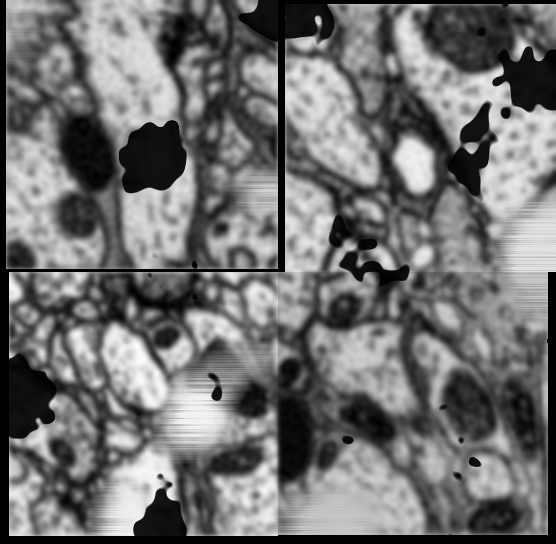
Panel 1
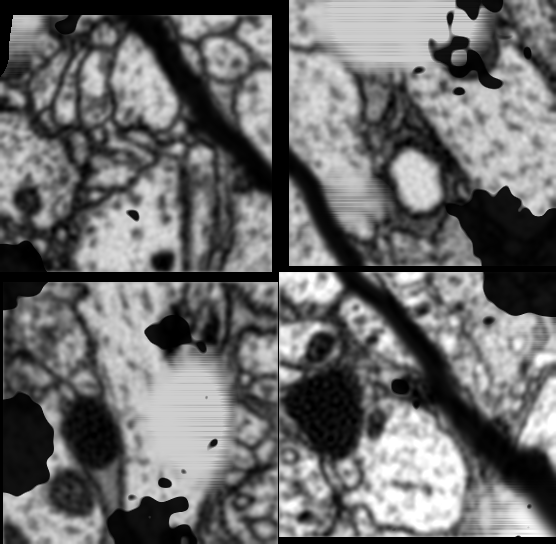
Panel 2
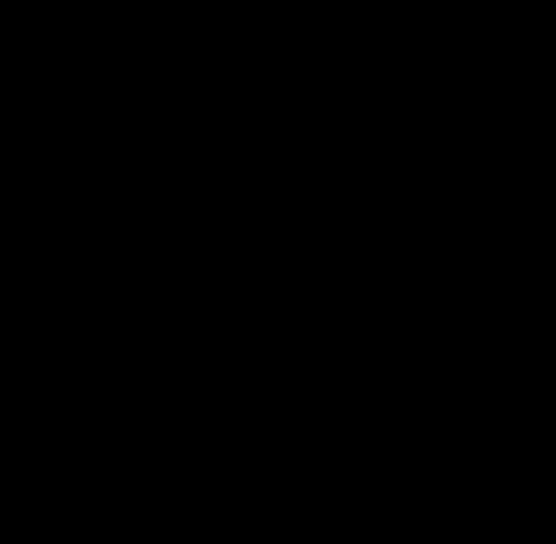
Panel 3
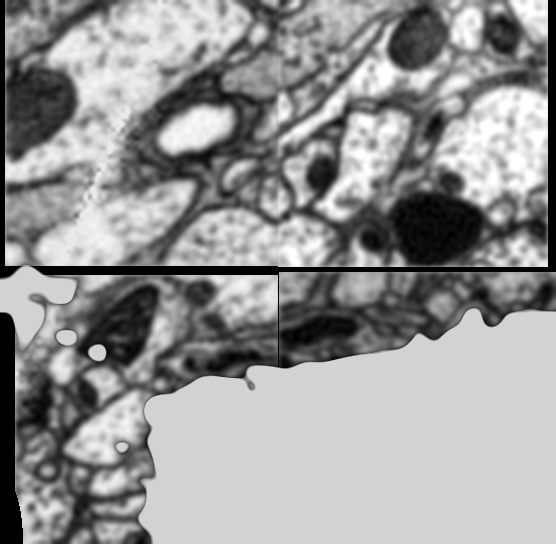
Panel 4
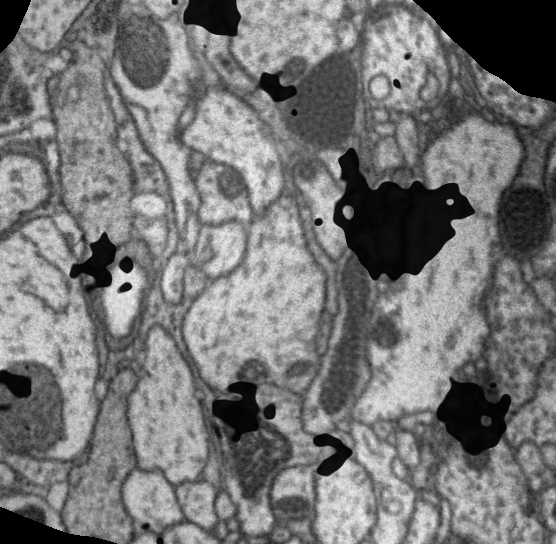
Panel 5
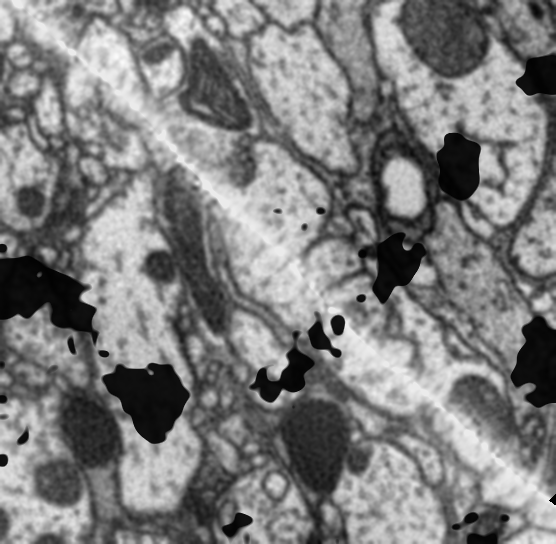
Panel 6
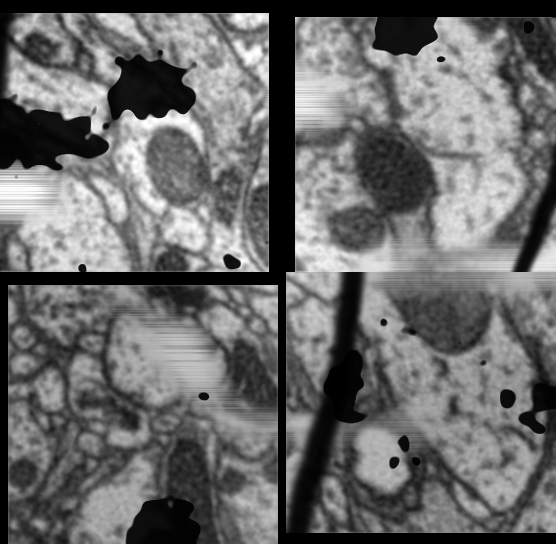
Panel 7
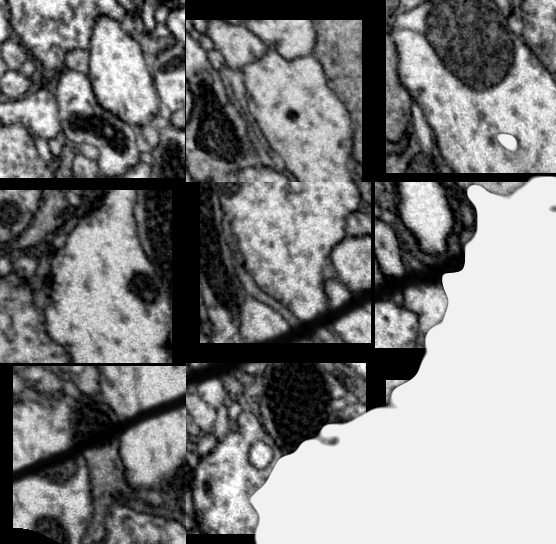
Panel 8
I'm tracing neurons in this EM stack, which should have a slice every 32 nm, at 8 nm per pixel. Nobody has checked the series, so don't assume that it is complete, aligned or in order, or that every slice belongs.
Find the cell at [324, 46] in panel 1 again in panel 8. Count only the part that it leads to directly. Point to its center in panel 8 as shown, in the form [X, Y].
[282, 26]

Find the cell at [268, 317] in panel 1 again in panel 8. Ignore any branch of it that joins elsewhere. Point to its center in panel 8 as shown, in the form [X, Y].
[241, 47]

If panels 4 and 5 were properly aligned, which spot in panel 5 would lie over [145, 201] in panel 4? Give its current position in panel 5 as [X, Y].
[154, 370]

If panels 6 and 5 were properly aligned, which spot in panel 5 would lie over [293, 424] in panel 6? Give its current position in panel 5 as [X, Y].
[336, 128]

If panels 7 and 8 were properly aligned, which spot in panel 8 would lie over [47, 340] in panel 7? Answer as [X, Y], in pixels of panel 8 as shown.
[36, 56]

